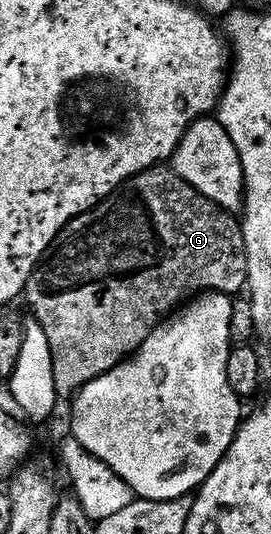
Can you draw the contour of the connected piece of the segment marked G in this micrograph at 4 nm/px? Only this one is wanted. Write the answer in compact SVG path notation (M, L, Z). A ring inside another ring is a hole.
M165 166L149 168L140 172L131 180L125 181L113 195L109 196L101 204L96 204L89 212L77 216L54 239L50 248L41 257L41 263L33 269L33 276L27 282L23 296L29 299L29 308L32 319L37 320L47 334L50 343L51 359L54 362L55 390L58 397L76 397L87 382L107 374L115 366L119 366L124 360L129 359L134 352L141 349L141 344L154 332L158 323L170 315L182 302L196 297L204 292L223 292L237 294L249 283L249 255L245 249L245 233L238 217L234 213L225 211L211 198L199 194L186 180L179 178L176 172Z

